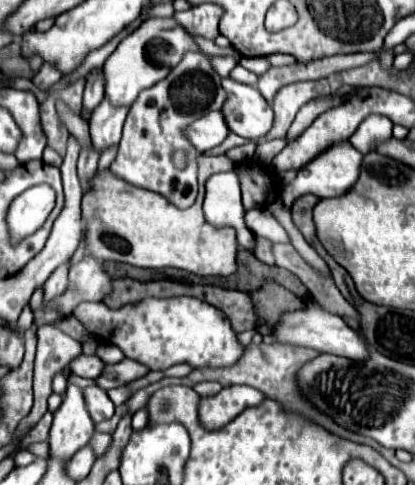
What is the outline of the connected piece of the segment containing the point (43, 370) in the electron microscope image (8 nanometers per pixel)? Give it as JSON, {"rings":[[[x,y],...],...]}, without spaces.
{"rings":[[[40,326],[38,328],[38,352],[36,352],[36,368],[34,368],[34,406],[28,418],[24,418],[16,430],[16,436],[32,428],[46,408],[46,398],[52,394],[52,376],[58,370],[64,370],[74,358],[82,354],[82,344],[66,334],[62,334],[56,326]]]}

